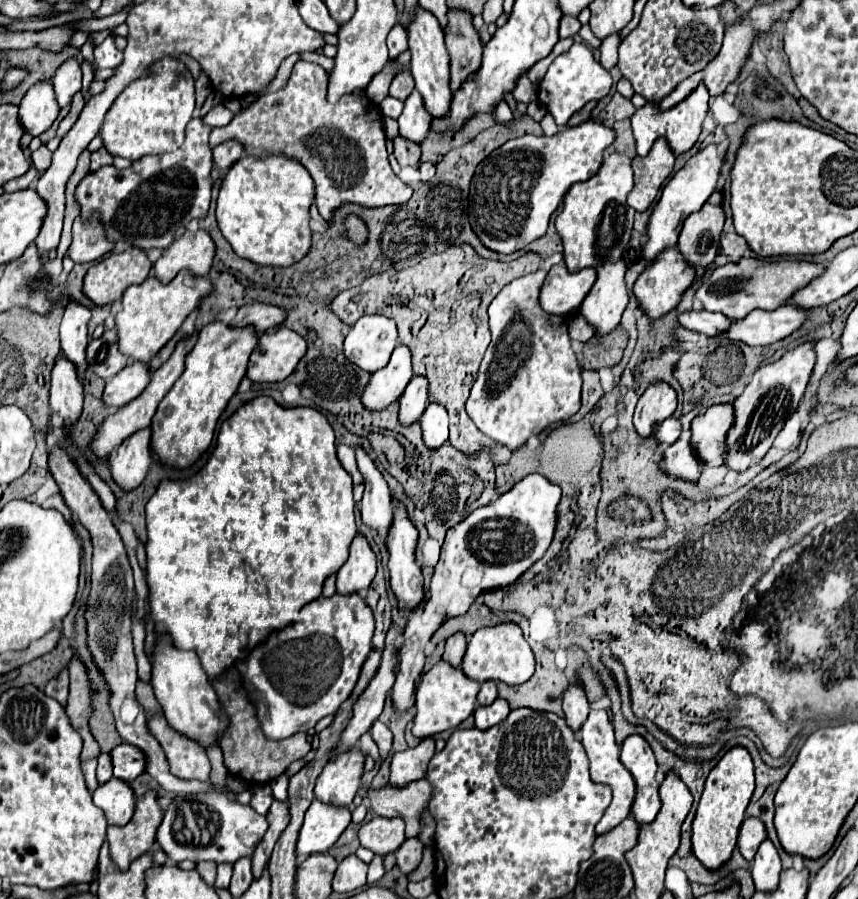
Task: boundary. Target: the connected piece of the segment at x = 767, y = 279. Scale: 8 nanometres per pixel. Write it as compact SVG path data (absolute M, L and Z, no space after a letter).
M743 257L737 263L727 263L723 267L717 267L695 295L705 311L719 311L737 321L749 315L753 309L773 311L785 305L799 289L807 287L815 277L823 275L823 271L825 263Z

